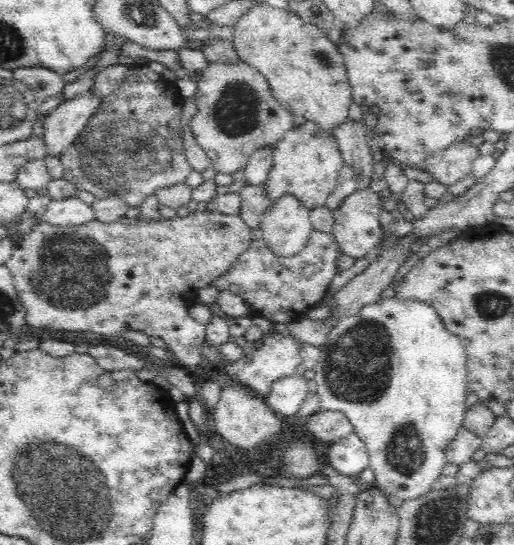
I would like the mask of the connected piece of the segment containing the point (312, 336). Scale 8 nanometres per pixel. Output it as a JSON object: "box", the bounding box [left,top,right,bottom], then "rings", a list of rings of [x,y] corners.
{"box":[286,317,337,348],"rings":[[[299,317],[290,323],[286,323],[290,335],[300,342],[312,344],[317,348],[327,340],[329,331],[337,324],[334,318],[323,318],[322,320],[312,320],[305,317]]]}

